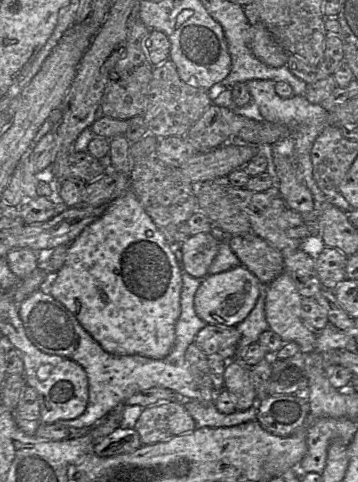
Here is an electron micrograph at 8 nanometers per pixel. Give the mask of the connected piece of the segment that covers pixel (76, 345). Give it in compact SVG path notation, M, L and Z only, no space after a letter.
M182 272L181 311L175 324L175 341L169 355L162 360L107 353L82 327L75 315L49 294L36 291L18 305L20 318L31 342L46 354L62 356L78 363L88 377L89 398L85 411L77 418L57 422L70 428L90 429L108 413L123 406L126 399L153 387L170 389L188 399L200 400L201 394L185 360L185 351L195 341L197 333L207 325L194 309L194 297L201 280Z

